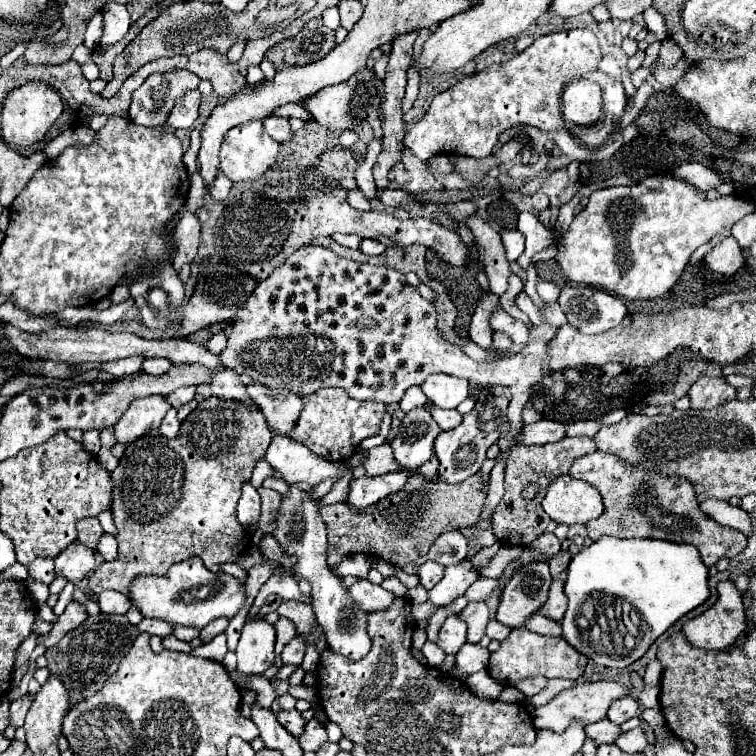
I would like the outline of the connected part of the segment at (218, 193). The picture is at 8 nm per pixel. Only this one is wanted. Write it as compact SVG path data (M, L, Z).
M218 174L216 180L208 186L208 194L210 194L214 200L224 200L224 198L228 196L230 188L232 188L232 182L230 182L224 174Z

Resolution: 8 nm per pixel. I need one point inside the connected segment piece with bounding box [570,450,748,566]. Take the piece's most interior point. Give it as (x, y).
(638, 503)

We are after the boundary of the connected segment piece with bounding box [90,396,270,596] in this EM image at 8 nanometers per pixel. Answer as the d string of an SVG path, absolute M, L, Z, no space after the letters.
M216 396L204 400L198 404L198 408L182 422L182 428L178 432L176 438L164 438L164 436L154 436L154 434L148 434L148 436L142 436L140 440L134 440L132 444L126 446L124 450L124 456L120 458L118 462L118 468L112 472L112 482L114 482L114 490L112 490L112 514L114 514L114 524L118 528L116 532L116 540L118 540L118 558L108 562L104 560L92 574L90 574L90 590L100 594L102 590L116 590L116 592L122 592L128 596L130 592L130 584L136 576L140 574L156 574L156 576L164 576L168 572L168 568L176 562L182 562L190 556L198 556L202 560L210 560L212 562L212 570L216 572L220 564L224 562L234 562L242 552L247 551L250 548L249 544L249 531L243 526L240 526L238 518L236 518L236 504L238 504L238 498L240 498L240 486L244 480L250 480L250 474L252 474L252 468L256 464L258 458L262 458L266 454L266 448L270 444L270 430L266 426L266 418L262 416L260 410L250 410L246 408L244 404L240 402L232 402L232 400L220 400Z

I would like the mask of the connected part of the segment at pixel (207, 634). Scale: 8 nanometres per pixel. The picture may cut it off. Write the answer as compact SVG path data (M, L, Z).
M216 620L216 622L210 622L210 624L206 624L202 630L200 630L200 642L202 644L208 644L208 642L212 642L218 634L222 634L224 630L226 630L226 626L228 626L228 622L226 620Z

